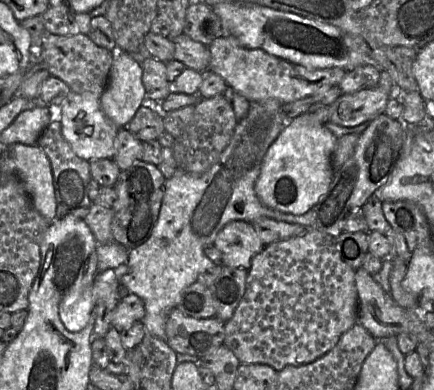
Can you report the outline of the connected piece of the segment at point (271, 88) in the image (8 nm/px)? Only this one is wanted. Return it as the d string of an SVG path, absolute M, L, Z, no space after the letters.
M218 37L208 46L211 54L209 69L220 75L227 85L243 95L250 102L277 99L282 104L308 96L321 90L339 85L347 73L338 67L306 68L264 50L243 46L235 37Z

